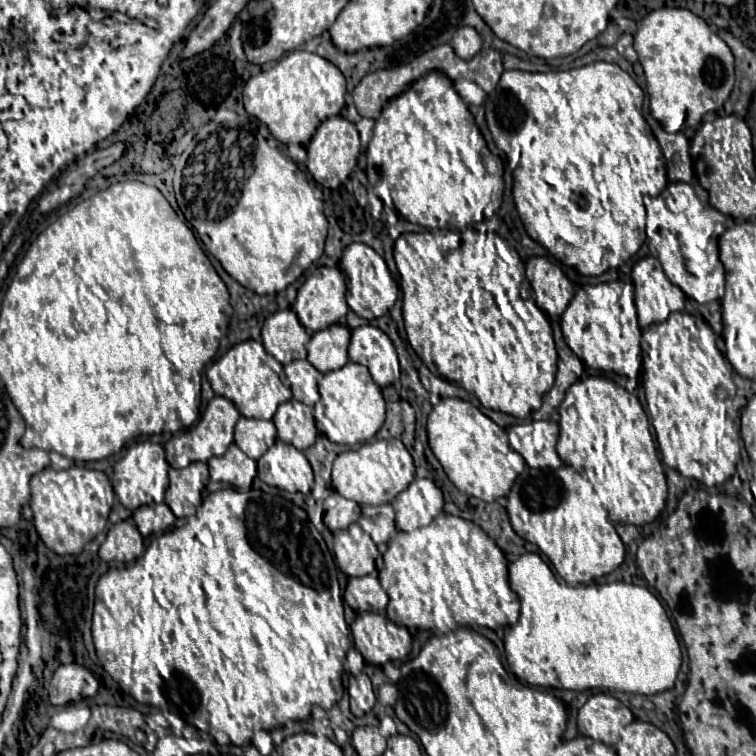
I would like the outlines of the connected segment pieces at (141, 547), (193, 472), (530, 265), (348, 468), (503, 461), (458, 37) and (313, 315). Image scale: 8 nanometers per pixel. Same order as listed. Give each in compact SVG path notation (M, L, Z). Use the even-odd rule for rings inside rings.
M131 520L113 524L105 542L99 548L99 558L105 562L131 562L145 552L145 542Z
M193 462L183 470L170 468L168 476L165 503L171 506L177 518L194 515L202 503L202 491L209 482L207 463Z
M543 256L527 260L527 280L531 282L535 302L547 316L561 316L573 298L572 282L561 268Z
M373 440L359 450L341 452L332 465L331 485L341 496L359 502L359 506L389 504L399 492L403 492L415 478L413 458L401 440Z
M443 398L433 406L427 418L429 446L441 462L447 478L467 496L493 502L507 496L515 478L523 472L525 462L507 440L507 432L487 418L479 408L461 398Z
M461 26L451 40L451 46L455 50L455 54L463 60L471 60L479 50L481 50L481 38L477 34L475 28L471 26Z
M317 268L297 292L293 310L299 322L313 332L337 324L349 310L345 290L345 278L339 268Z

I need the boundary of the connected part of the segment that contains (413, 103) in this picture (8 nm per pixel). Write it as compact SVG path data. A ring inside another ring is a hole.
M431 72L419 80L415 80L409 90L405 90L403 94L399 94L397 98L393 98L381 112L381 116L375 120L375 128L373 128L373 138L369 142L367 147L367 167L373 167L377 170L377 174L383 179L383 187L375 187L377 196L383 201L384 205L396 210L400 216L407 218L409 222L413 224L421 224L425 228L431 228L431 230L455 230L455 228L465 228L467 224L471 225L479 220L489 219L495 210L499 208L501 204L501 198L503 198L503 176L501 174L489 174L487 170L483 172L483 148L485 148L485 140L479 132L479 128L475 126L475 120L471 116L471 112L467 110L467 106L463 104L463 100L459 98L459 94L455 92L451 80L441 74L441 72Z

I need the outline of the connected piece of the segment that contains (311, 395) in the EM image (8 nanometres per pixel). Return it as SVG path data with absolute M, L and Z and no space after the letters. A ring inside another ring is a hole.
M295 360L287 364L280 374L281 381L293 390L293 400L299 400L307 406L313 406L319 400L317 382L321 374L307 360Z

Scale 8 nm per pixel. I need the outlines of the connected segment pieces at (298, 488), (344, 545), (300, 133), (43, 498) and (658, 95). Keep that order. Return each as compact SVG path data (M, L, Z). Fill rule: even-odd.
M275 440L275 444L257 460L257 476L269 486L285 492L307 494L313 486L313 470L295 446Z
M356 523L351 524L347 529L334 534L332 551L335 558L337 558L339 568L341 568L341 571L348 577L360 577L364 575L377 577L379 570L383 568L383 566L376 567L376 558L380 555L377 546L372 541L371 537Z
M307 50L285 54L271 70L251 76L243 90L245 110L259 118L283 144L309 144L317 126L345 106L345 76L329 60ZM343 88L343 94L341 94Z
M72 465L67 470L45 468L31 478L31 510L33 524L39 538L49 550L59 556L79 554L87 542L91 542L107 526L107 516L113 506L113 488L103 472L87 470L86 467Z
M659 8L649 12L637 34L635 50L647 78L653 118L667 132L699 126L707 112L715 112L729 98L735 82L733 54L707 22L685 8Z

